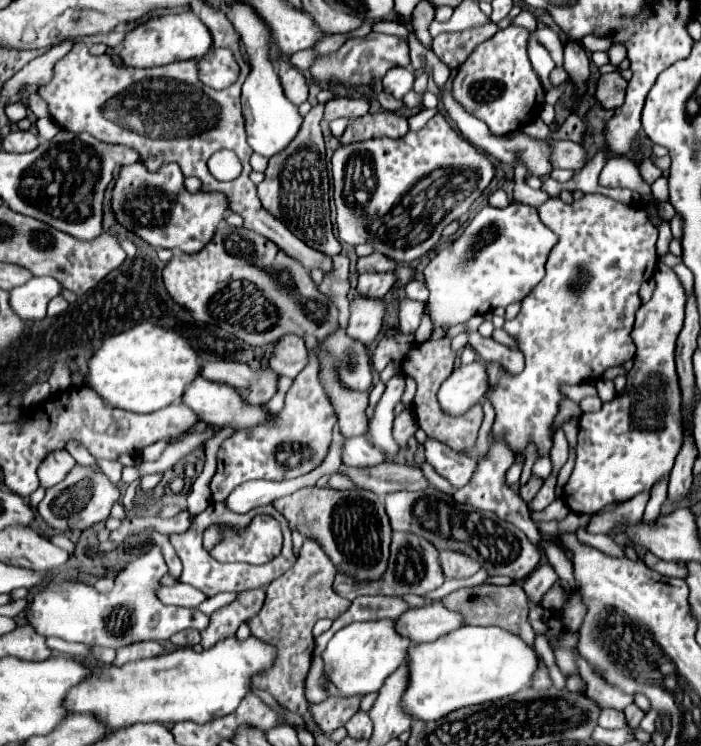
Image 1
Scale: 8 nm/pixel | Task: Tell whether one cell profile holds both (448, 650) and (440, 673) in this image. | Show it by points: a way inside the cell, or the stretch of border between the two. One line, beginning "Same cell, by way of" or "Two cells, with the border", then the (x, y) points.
Same cell, by way of (445, 663)

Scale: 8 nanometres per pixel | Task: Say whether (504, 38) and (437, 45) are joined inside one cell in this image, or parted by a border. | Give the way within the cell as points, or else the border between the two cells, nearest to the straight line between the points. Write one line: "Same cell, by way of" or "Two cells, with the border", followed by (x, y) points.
Two cells, with the border (457, 69), (468, 59), (468, 56), (472, 54), (478, 44), (482, 44), (482, 42), (492, 38), (499, 29)

